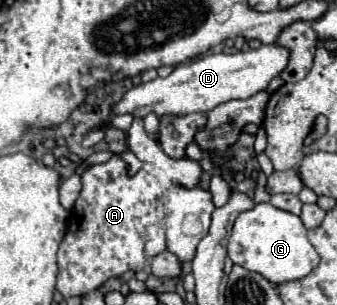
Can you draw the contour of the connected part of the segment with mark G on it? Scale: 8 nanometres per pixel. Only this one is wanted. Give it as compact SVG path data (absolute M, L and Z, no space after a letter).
M260 202L252 210L242 212L234 222L234 232L228 240L228 256L234 264L262 274L272 284L300 280L308 276L320 262L312 248L302 220L286 210L274 208L270 202Z

